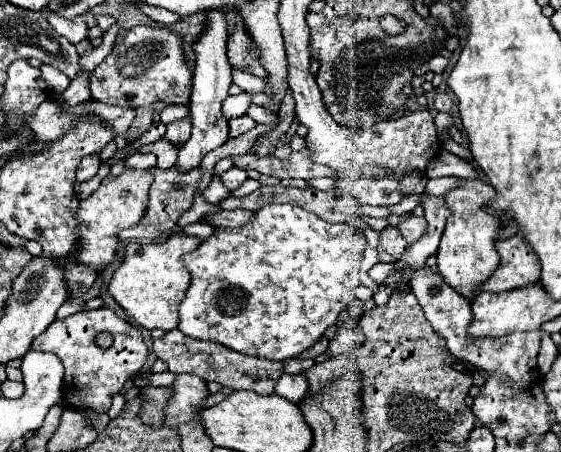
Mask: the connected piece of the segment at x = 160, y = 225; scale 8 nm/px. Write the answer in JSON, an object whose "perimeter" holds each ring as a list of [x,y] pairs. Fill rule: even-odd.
{"perimeter":[[[151,168],[153,174],[155,174],[155,180],[151,184],[151,190],[149,190],[149,208],[143,216],[143,220],[129,228],[129,230],[123,230],[119,232],[119,238],[121,240],[135,240],[135,242],[145,242],[145,240],[157,240],[157,238],[163,238],[165,234],[169,234],[175,226],[177,226],[177,220],[179,216],[191,208],[193,204],[193,192],[197,188],[197,182],[199,182],[199,168],[195,170],[189,170],[187,174],[179,174],[179,170],[171,168],[171,170],[161,170],[161,168]],[[175,184],[183,184],[183,188],[177,192]]]}

